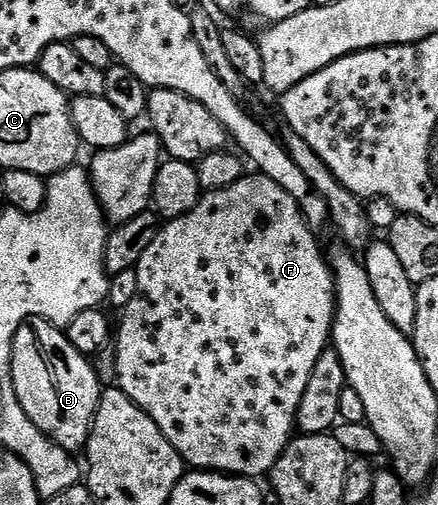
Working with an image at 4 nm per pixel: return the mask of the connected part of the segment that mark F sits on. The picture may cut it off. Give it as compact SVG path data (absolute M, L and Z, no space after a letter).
M250 172L240 180L236 180L236 184L232 184L228 188L220 188L219 190L203 193L202 199L196 204L196 208L192 208L192 212L188 212L184 216L169 219L163 225L162 229L159 230L156 240L152 240L152 244L148 247L148 252L144 252L144 256L140 256L136 267L138 271L139 293L132 300L132 304L128 304L125 310L121 311L120 318L122 318L122 323L119 326L117 323L116 326L116 353L118 359L113 367L116 373L118 373L116 386L117 389L123 390L144 413L152 416L152 420L156 420L156 428L160 428L160 432L164 432L168 444L172 444L172 448L176 448L176 452L182 454L182 461L186 463L187 467L193 468L198 472L217 472L220 474L232 474L235 478L258 480L261 479L261 474L262 477L269 475L270 469L276 464L276 460L284 452L284 448L290 443L290 439L295 437L300 400L308 388L308 380L312 380L312 372L316 368L320 356L331 345L334 333L334 308L336 305L334 272L330 268L327 255L324 253L324 250L322 254L322 250L318 247L318 242L314 238L317 238L315 231L311 230L310 225L304 220L304 216L300 212L296 200L292 200L292 196L288 196L288 192L284 192L284 188L280 188L280 184L276 184L276 180L268 180L268 176L257 172Z

